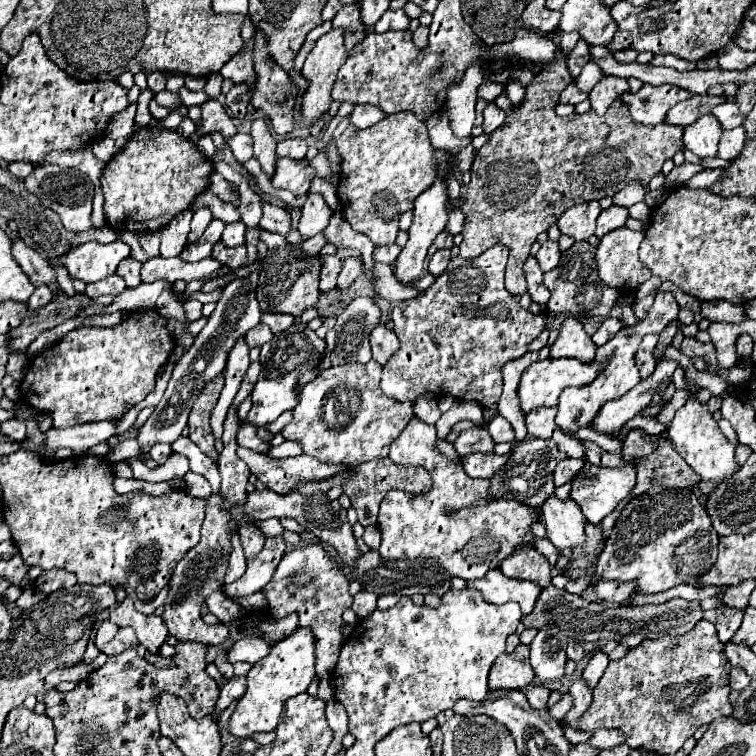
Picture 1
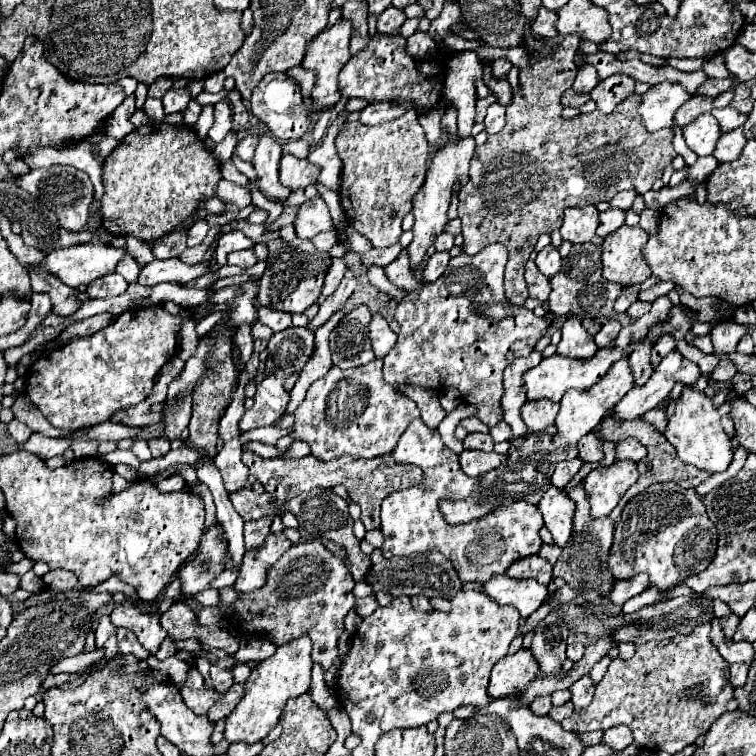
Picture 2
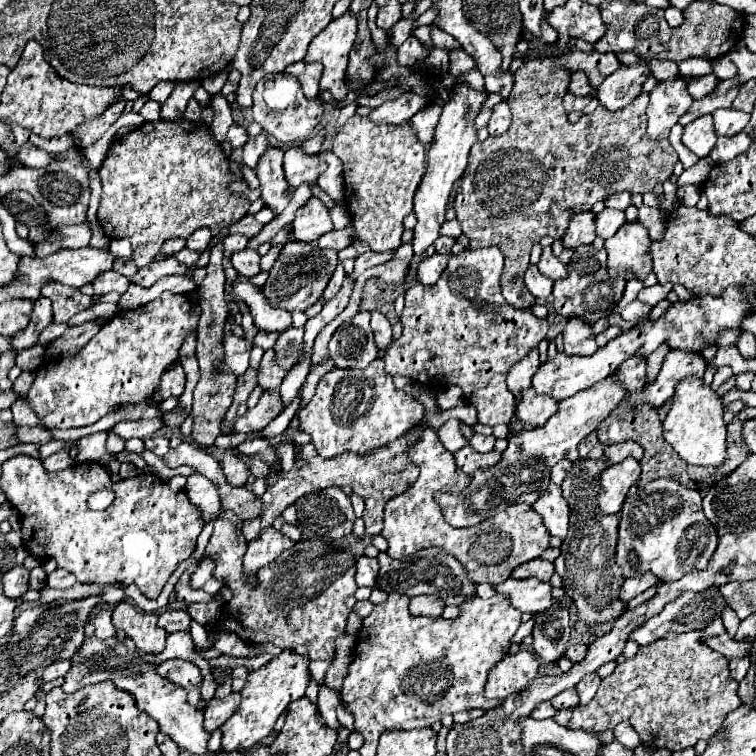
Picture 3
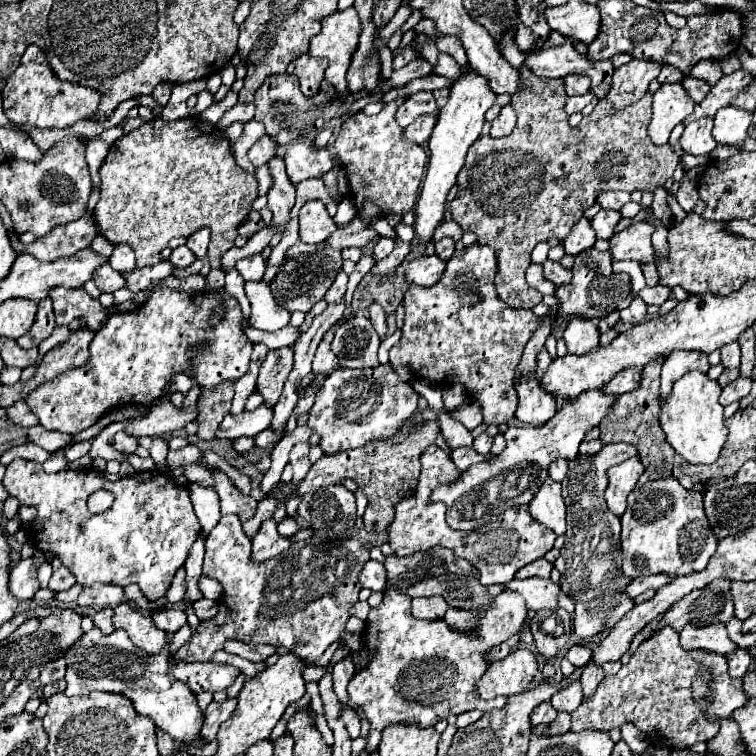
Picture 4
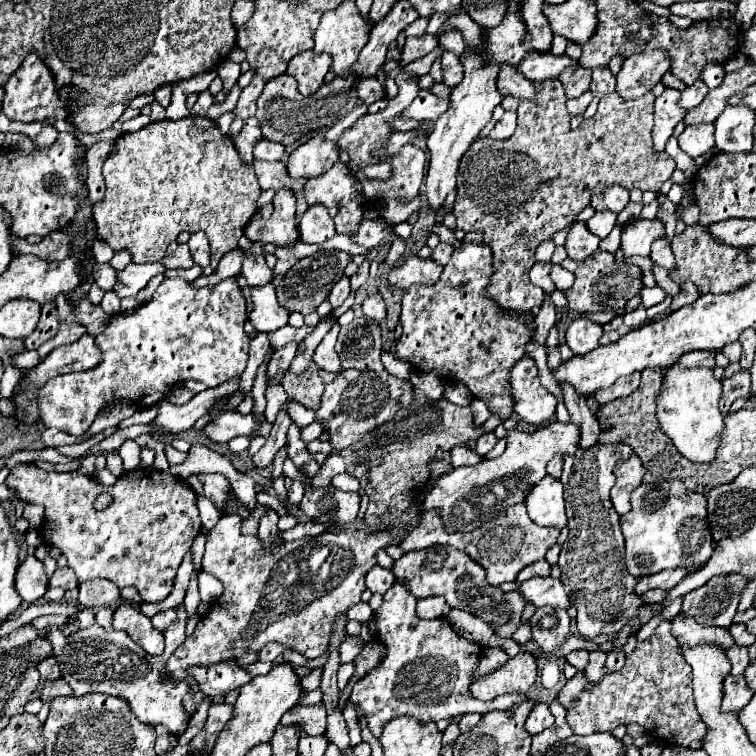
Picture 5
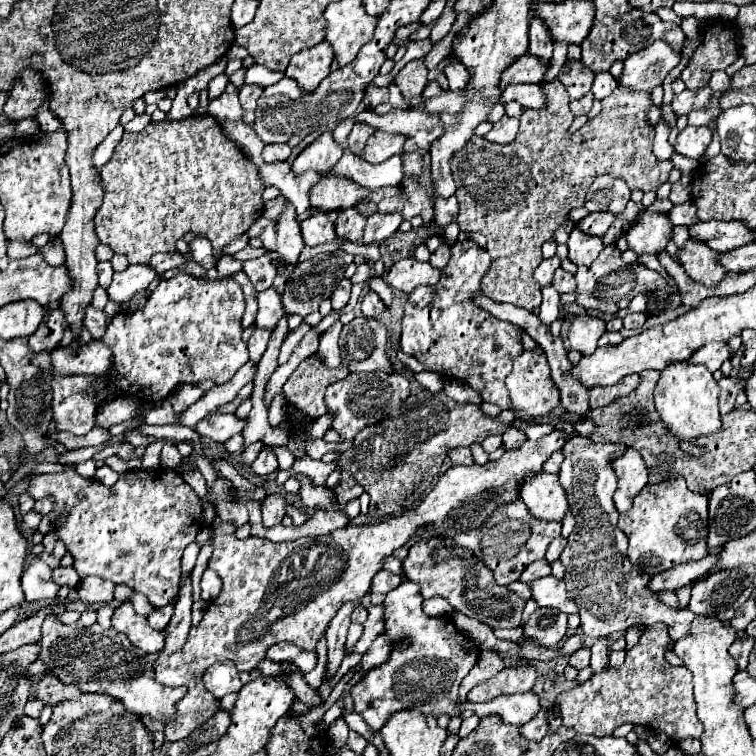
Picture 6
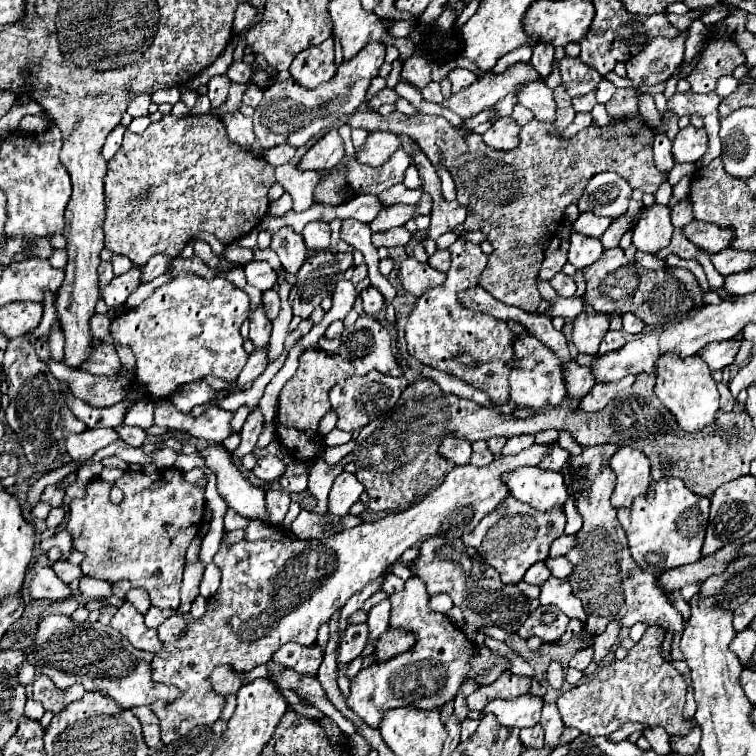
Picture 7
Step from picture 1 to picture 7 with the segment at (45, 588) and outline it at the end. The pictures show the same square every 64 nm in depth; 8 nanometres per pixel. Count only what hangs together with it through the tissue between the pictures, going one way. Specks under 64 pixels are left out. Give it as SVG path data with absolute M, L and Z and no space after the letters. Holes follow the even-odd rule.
M58 560L58 562L54 562L54 572L58 574L58 578L62 578L64 582L72 582L74 578L78 578L78 576L82 576L82 570L80 570L80 566L78 564L70 564L68 560Z

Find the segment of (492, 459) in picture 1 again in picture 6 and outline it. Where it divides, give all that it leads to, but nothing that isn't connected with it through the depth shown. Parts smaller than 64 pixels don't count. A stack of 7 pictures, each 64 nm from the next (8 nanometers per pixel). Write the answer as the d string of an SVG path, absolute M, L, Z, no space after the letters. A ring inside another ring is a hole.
M454 448L454 450L448 450L448 458L452 460L452 464L462 464L462 466L472 466L474 464L472 454L470 454L470 448Z

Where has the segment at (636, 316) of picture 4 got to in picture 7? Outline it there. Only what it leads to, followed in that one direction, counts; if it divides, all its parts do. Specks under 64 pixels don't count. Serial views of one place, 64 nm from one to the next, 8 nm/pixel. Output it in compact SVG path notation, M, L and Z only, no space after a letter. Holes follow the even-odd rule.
M624 314L624 332L626 334L640 334L644 330L644 322L638 320L634 314Z

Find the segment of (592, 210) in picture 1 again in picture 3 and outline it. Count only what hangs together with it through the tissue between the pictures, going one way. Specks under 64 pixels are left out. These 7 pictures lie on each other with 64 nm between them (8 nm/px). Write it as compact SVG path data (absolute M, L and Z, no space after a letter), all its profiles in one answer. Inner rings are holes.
M582 212L582 214L574 214L562 242L564 242L564 248L574 250L582 244L592 244L594 238L596 238L596 234L594 234L594 214Z

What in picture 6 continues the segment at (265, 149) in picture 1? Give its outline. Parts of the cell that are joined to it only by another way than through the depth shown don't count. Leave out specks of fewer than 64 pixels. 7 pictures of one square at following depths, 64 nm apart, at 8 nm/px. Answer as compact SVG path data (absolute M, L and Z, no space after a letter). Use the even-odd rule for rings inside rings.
M290 202L286 206L284 214L280 216L280 220L254 222L254 226L252 226L252 230L248 230L248 234L252 238L260 238L264 242L266 250L278 252L288 266L294 266L298 262L298 256L304 248L300 226L296 222L296 212Z

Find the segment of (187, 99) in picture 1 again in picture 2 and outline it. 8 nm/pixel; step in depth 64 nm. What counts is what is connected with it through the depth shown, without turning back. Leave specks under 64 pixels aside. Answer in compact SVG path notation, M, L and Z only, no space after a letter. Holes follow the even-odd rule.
M222 89L219 93L211 94L208 92L201 92L194 100L198 102L200 105L205 106L208 104L216 104L220 100L223 100L228 94L228 91L226 89Z

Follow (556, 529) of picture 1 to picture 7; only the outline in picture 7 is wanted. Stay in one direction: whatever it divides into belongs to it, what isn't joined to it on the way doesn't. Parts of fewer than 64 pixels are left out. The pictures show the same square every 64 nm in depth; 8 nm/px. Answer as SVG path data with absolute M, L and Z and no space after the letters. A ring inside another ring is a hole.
M538 466L506 472L502 474L502 482L514 498L534 506L536 510L550 510L556 504L564 504L568 498L562 474Z

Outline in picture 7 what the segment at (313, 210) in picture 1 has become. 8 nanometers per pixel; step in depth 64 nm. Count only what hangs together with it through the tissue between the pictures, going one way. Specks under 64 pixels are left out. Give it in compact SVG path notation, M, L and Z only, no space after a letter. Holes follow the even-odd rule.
M310 222L304 232L304 242L310 250L324 250L330 246L330 224L326 222Z

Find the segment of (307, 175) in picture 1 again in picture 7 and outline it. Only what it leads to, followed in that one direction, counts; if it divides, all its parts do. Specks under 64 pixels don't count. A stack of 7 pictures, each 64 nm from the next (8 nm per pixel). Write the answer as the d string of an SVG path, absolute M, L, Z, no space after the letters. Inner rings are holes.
M336 128L320 138L300 160L300 170L330 170L344 158L344 142Z

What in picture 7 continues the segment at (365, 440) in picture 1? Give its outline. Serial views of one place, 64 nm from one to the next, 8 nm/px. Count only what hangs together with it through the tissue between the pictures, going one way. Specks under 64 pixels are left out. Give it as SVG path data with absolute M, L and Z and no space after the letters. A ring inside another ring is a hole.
M378 372L368 374L368 376L350 376L350 378L346 378L342 384L336 384L334 390L330 392L332 408L338 412L338 424L336 424L336 428L348 430L348 432L356 432L358 428L366 426L376 412L392 410L406 386L408 386L408 380L404 376L394 378L394 376L378 374ZM366 394L370 394L370 396L366 396Z

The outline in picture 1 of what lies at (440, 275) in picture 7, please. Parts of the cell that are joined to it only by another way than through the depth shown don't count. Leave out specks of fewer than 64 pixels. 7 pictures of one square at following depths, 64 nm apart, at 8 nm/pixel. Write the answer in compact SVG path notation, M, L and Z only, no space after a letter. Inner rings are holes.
M436 250L428 262L428 272L432 276L440 276L446 270L448 262L450 262L450 250Z

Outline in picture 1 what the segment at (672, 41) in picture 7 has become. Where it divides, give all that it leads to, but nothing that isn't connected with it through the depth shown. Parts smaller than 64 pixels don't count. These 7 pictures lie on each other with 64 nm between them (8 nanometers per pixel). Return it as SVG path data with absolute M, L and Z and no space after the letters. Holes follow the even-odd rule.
M604 76L590 92L590 104L596 114L606 114L610 104L618 100L624 92L628 92L628 80L618 76Z

